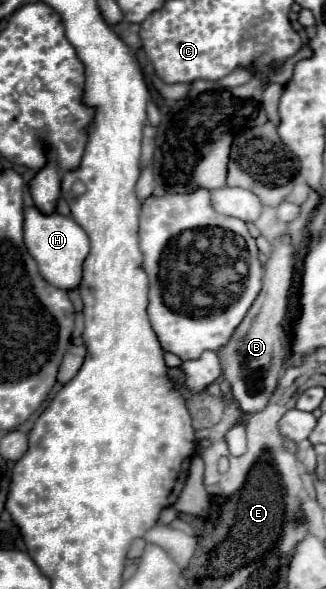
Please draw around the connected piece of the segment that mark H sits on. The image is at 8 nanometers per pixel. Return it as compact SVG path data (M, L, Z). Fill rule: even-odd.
M36 207L24 209L24 243L28 253L36 259L40 275L54 287L74 291L82 283L82 263L88 257L90 241L84 229L64 215L40 215Z

